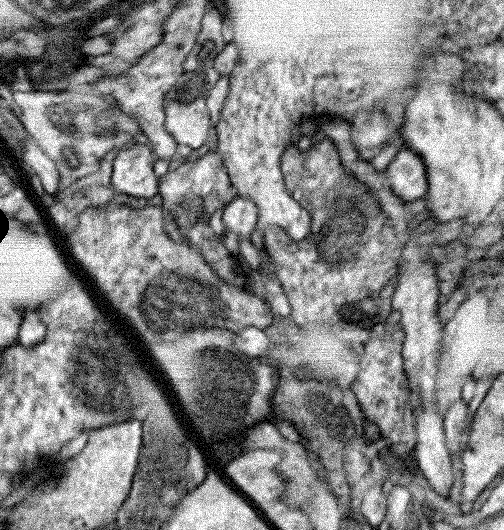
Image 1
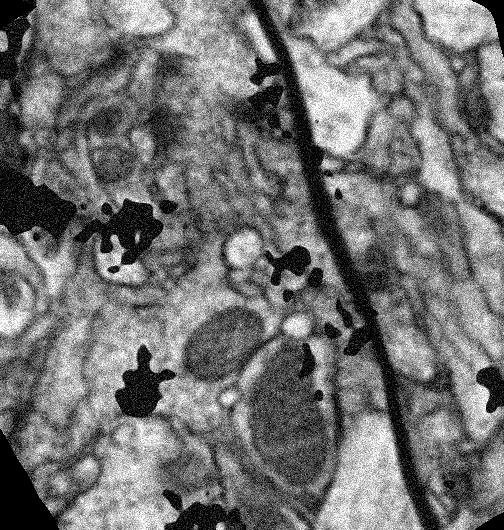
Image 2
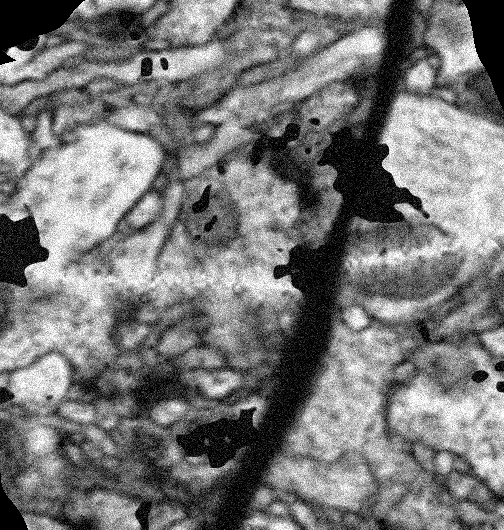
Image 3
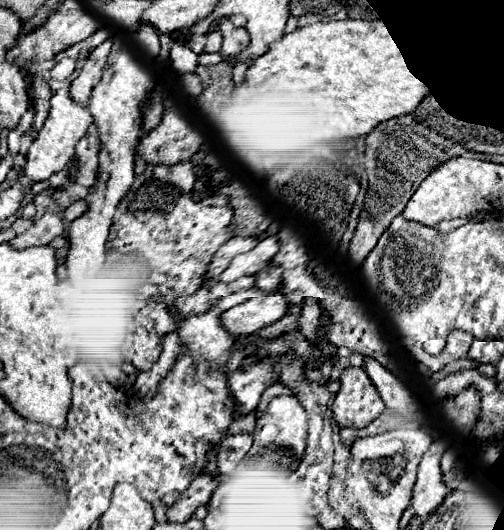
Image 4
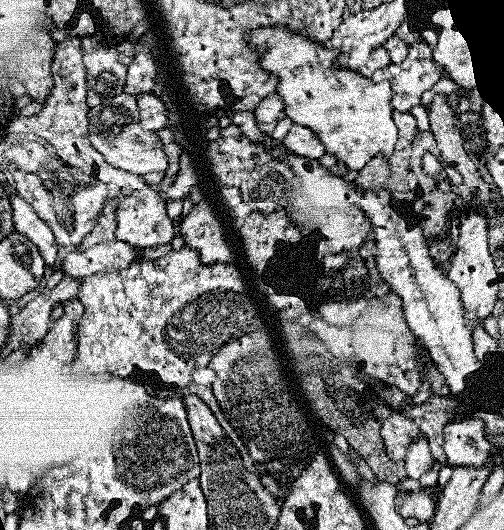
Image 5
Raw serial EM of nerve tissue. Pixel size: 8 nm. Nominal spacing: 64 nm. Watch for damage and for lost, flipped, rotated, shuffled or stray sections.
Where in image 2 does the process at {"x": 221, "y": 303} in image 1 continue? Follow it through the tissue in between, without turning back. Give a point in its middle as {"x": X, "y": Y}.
{"x": 178, "y": 359}

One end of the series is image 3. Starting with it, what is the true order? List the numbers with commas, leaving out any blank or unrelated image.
3, 2, 4, 5, 1

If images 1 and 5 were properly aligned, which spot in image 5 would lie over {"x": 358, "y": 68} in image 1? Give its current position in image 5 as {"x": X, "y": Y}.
{"x": 231, "y": 71}

